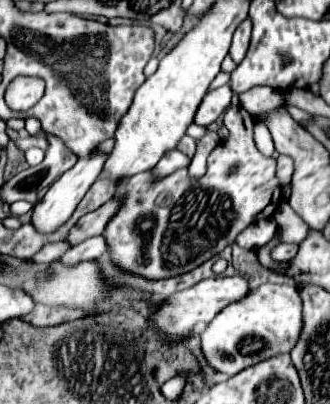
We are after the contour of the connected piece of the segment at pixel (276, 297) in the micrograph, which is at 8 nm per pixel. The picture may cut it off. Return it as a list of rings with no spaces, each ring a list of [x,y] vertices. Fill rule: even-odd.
[[[264,283],[258,289],[248,291],[238,303],[224,307],[200,333],[200,349],[208,365],[226,377],[238,371],[270,359],[280,353],[290,353],[298,341],[302,329],[302,299],[294,285]]]

